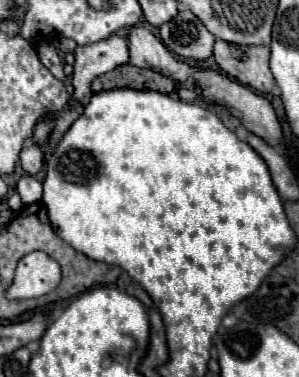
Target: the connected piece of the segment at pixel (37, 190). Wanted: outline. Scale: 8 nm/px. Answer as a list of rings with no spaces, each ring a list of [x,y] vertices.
[[[24,175],[24,177],[20,177],[20,181],[16,185],[16,191],[18,191],[22,201],[38,203],[42,199],[42,181],[32,177],[32,175]]]

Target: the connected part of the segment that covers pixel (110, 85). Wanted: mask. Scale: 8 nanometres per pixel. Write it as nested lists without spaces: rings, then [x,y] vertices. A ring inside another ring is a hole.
[[[130,63],[96,77],[90,85],[90,89],[94,93],[116,89],[116,87],[130,87],[130,89],[140,89],[140,91],[152,89],[152,91],[160,91],[160,93],[172,93],[176,89],[176,85],[170,77],[164,77],[152,69],[134,67]]]

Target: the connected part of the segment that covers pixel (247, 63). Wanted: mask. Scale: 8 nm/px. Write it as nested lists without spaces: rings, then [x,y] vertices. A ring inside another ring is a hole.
[[[224,41],[214,43],[214,59],[218,67],[260,93],[268,93],[274,87],[274,77],[268,67],[270,49],[264,45],[230,45]]]

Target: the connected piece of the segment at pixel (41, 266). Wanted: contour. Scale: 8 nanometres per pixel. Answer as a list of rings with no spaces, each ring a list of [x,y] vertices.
[[[32,251],[18,261],[16,275],[6,293],[10,299],[32,299],[50,293],[58,287],[62,277],[58,261],[42,251]]]

